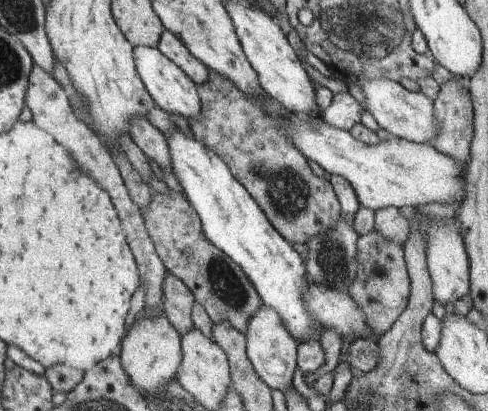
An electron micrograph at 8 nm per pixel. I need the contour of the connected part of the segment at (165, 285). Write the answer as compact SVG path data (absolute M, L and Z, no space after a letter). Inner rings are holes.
M168 272L162 282L162 294L162 312L179 334L186 334L195 328L191 317L195 298L186 284Z

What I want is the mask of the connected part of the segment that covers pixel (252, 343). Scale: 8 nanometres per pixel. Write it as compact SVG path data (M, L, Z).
M262 304L254 316L250 316L246 326L246 354L258 376L271 390L286 391L292 387L292 380L297 366L297 348L299 342L290 336L282 318L274 308Z

